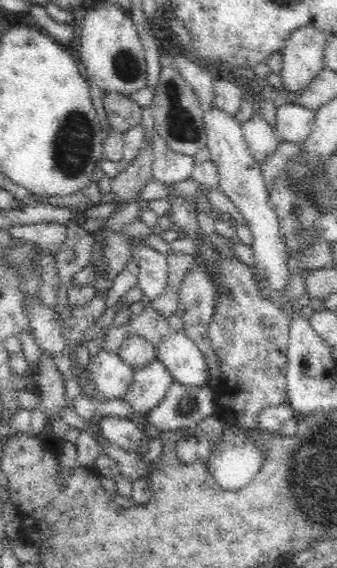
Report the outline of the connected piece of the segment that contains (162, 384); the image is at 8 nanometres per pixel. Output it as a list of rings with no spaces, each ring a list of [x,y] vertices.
[[[152,361],[144,369],[133,370],[133,379],[123,399],[136,413],[149,413],[159,405],[174,383],[159,361]]]

